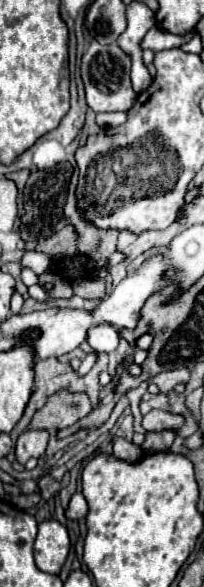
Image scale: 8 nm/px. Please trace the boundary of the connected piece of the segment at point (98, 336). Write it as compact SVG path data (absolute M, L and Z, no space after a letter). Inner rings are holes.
M99 324L87 330L87 344L97 352L113 352L119 344L117 328L111 324Z

